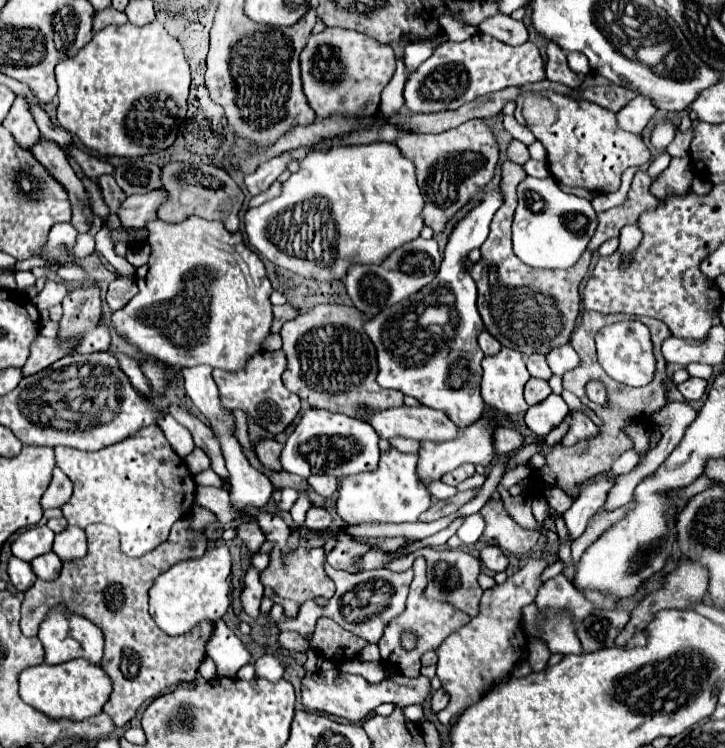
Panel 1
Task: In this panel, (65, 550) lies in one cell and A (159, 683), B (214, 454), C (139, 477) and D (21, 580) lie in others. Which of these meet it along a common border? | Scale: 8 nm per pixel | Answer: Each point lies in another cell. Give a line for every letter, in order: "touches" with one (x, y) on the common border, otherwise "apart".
A: touches (86, 546)
B: apart
C: touches (76, 526)
D: apart

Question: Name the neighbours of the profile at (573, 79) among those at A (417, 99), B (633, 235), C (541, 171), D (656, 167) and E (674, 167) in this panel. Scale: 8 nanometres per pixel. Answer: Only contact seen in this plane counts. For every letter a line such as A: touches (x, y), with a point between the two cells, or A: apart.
A: touches (544, 70)
B: apart
C: apart
D: apart
E: apart

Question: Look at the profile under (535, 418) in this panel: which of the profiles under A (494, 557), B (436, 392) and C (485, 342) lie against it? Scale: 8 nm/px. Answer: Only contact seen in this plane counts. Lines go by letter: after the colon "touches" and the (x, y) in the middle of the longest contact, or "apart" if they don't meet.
A: apart
B: apart
C: apart

